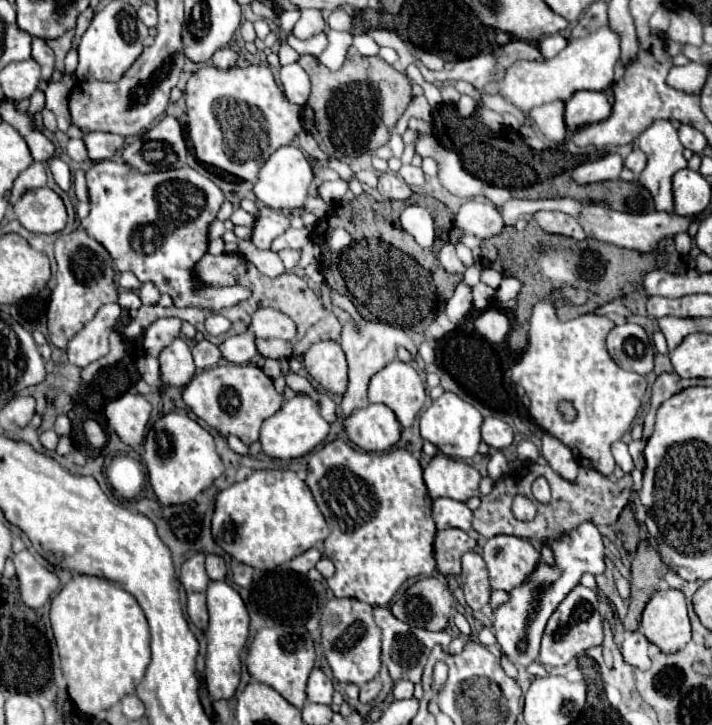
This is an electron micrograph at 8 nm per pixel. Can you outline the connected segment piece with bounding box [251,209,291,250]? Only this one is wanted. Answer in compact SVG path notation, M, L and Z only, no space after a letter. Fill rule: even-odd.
M261 209L253 227L253 245L261 250L267 249L267 235L281 235L289 229L289 217L283 211Z

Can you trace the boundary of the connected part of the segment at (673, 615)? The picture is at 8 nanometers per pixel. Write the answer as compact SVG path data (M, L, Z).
M677 589L657 591L643 611L639 631L663 653L675 653L691 641L685 595Z

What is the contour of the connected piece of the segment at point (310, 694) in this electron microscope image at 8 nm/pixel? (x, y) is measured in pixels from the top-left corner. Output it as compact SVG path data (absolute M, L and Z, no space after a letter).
M313 669L307 681L307 701L311 703L321 703L321 705L331 705L331 695L333 695L333 683L321 669Z

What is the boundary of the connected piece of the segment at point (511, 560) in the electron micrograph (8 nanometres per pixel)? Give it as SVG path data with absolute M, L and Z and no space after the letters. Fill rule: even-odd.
M495 535L483 545L483 559L489 567L491 587L511 591L521 587L539 565L539 551L527 539Z

